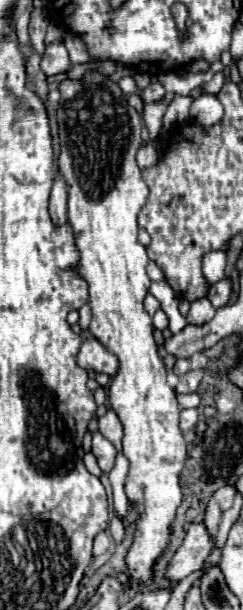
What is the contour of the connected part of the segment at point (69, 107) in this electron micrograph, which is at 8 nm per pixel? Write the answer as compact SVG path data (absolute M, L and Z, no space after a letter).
M86 72L80 80L62 80L60 86L60 108L56 112L56 118L58 118L58 136L60 136L60 156L58 156L58 170L62 174L62 178L66 180L66 188L68 188L68 222L74 230L74 236L76 236L76 248L80 252L80 260L76 264L76 272L78 276L82 276L86 282L88 282L88 304L92 308L92 322L90 322L90 332L94 334L96 340L100 340L106 348L110 348L110 352L114 352L120 360L120 370L118 374L112 378L112 384L108 388L108 400L110 400L110 406L114 408L114 412L118 414L122 426L124 426L124 456L130 460L130 472L128 472L128 478L126 478L126 496L130 498L130 502L136 506L140 518L136 522L136 534L134 534L134 542L126 554L126 564L128 564L128 570L130 570L130 578L140 582L140 584L150 584L152 580L152 566L154 562L162 556L162 552L166 550L168 542L170 542L170 526L176 518L176 508L180 506L182 502L182 490L180 490L180 470L186 462L186 442L182 438L182 432L178 428L178 418L180 418L180 410L178 410L178 404L176 404L176 392L166 384L166 368L164 368L164 362L162 358L158 356L158 346L152 338L152 318L150 314L144 310L144 296L148 294L148 286L150 286L150 278L146 274L146 266L150 262L148 254L146 254L146 248L142 244L138 244L138 224L136 224L136 216L138 212L142 210L142 206L146 204L148 200L148 186L146 182L142 180L142 174L140 174L140 168L136 164L136 152L138 152L138 146L140 146L140 130L142 130L142 118L138 116L138 112L128 104L124 92L118 88L118 84L114 80L110 80L108 74L102 74L102 72Z

